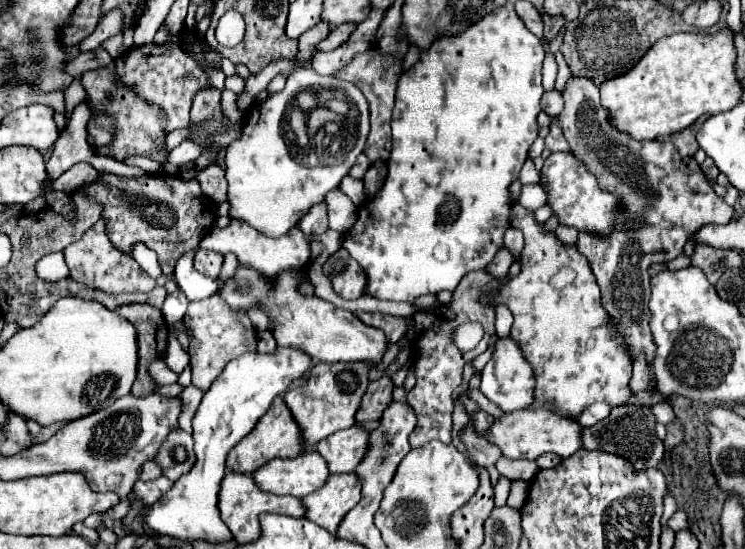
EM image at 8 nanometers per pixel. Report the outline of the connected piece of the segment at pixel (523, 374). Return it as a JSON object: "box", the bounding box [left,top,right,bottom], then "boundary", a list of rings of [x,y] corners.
{"box":[481,338,535,412],"boundary":[[[501,338],[497,340],[497,350],[493,358],[487,362],[487,366],[481,372],[481,392],[485,398],[489,398],[493,404],[497,404],[503,412],[515,412],[523,410],[533,404],[533,388],[535,388],[535,376],[529,366],[529,362],[523,360],[521,350],[517,350],[513,338]]]}

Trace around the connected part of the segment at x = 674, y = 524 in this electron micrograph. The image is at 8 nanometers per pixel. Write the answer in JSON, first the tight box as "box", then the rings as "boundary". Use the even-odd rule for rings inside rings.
{"box":[667,510,689,532],"boundary":[[[677,510],[669,520],[667,520],[667,526],[673,530],[673,532],[679,532],[679,530],[689,530],[689,518],[683,510]]]}

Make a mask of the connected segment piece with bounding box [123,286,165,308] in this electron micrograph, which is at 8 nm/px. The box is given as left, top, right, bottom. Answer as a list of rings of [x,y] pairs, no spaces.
[[[159,286],[149,294],[125,294],[123,296],[123,304],[125,302],[145,302],[145,304],[151,304],[155,308],[161,308],[163,300],[165,300],[165,288],[159,288]]]

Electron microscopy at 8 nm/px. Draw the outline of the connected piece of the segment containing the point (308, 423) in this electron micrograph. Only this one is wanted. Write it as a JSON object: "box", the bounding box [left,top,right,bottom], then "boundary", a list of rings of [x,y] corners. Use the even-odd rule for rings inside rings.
{"box":[283,362,369,452],"boundary":[[[341,362],[341,364],[315,364],[309,370],[309,380],[305,386],[289,388],[283,396],[285,404],[289,406],[293,420],[301,430],[303,450],[307,452],[313,448],[321,438],[345,430],[355,424],[357,406],[365,394],[365,386],[369,384],[369,368],[359,362]]]}

